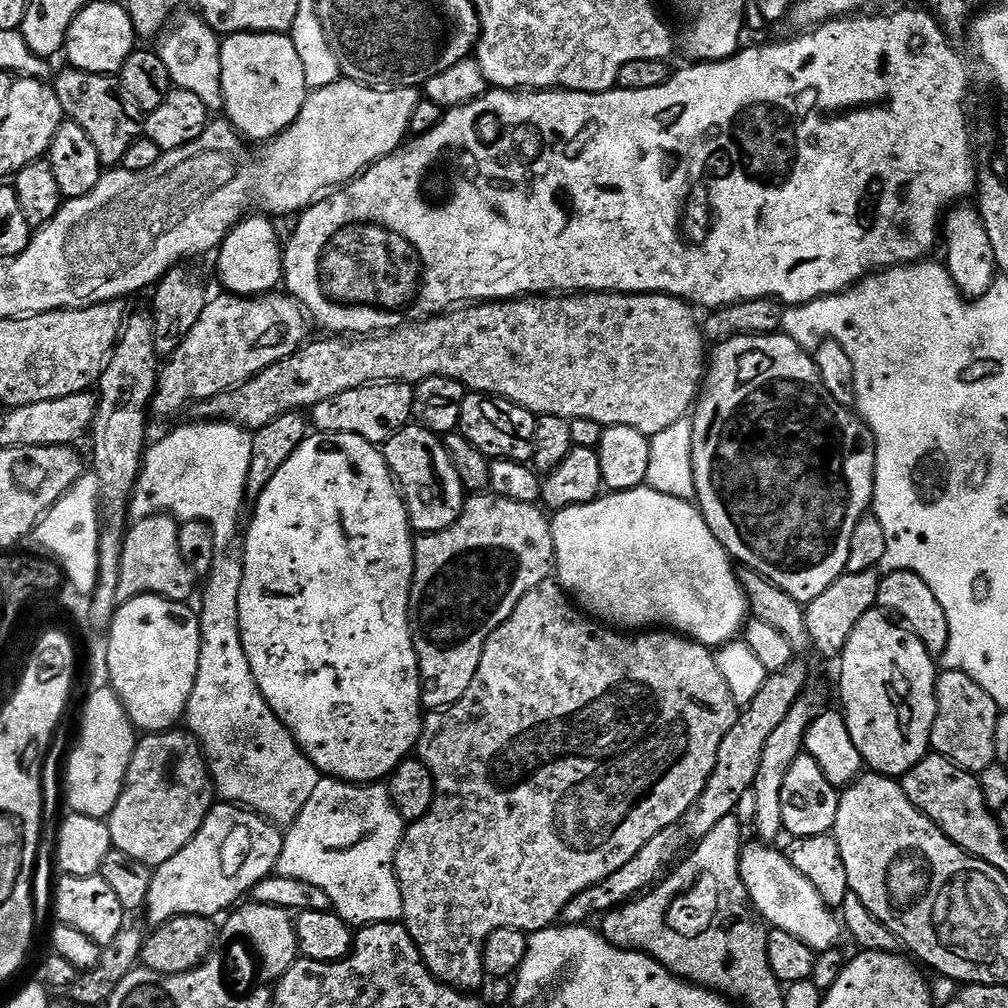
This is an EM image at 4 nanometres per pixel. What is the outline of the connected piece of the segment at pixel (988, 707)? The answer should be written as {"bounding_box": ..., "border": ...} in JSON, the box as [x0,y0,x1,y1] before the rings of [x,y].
{"bounding_box":[931,670,1002,774],"border":[[[944,670],[936,677],[936,717],[932,727],[931,751],[945,756],[959,768],[977,774],[996,763],[994,730],[1002,709],[970,678],[959,670]]]}

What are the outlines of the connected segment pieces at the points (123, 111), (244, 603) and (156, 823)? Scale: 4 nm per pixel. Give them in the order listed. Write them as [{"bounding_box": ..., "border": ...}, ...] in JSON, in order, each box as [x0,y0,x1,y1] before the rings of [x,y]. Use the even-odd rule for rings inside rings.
[{"bounding_box":[54,66,145,170],"border":[[[71,66],[65,69],[65,72],[58,73],[56,80],[54,79],[58,102],[62,102],[65,117],[86,130],[105,169],[112,170],[123,165],[126,150],[130,150],[130,146],[134,146],[134,142],[144,136],[145,113],[134,106],[134,102],[130,102],[119,79],[99,76],[93,72],[79,72]]]},{"bounding_box":[238,432,422,784],"border":[[[333,432],[310,434],[302,442],[302,446],[298,446],[298,450],[294,450],[294,454],[290,454],[290,458],[286,458],[285,464],[282,465],[282,470],[278,470],[278,474],[274,474],[274,478],[270,478],[270,486],[266,486],[266,490],[262,490],[260,497],[254,501],[253,508],[256,509],[252,512],[252,521],[249,524],[247,521],[246,531],[242,536],[242,544],[244,540],[244,552],[242,551],[244,573],[242,574],[242,590],[238,594],[238,618],[240,619],[242,646],[246,650],[246,658],[250,662],[250,670],[254,674],[254,682],[258,682],[258,690],[262,690],[262,698],[266,698],[270,710],[274,710],[276,717],[290,730],[290,734],[296,740],[297,746],[303,750],[306,758],[310,758],[312,765],[321,774],[334,780],[346,780],[350,784],[375,784],[383,781],[391,776],[392,771],[403,760],[409,759],[413,755],[420,739],[420,726],[422,723],[420,667],[418,666],[418,658],[414,650],[412,631],[408,621],[408,607],[410,606],[412,579],[414,578],[414,529],[408,523],[408,511],[404,505],[404,498],[400,494],[395,478],[392,477],[392,471],[388,468],[384,453],[377,445],[370,443],[366,438],[362,438],[358,434],[334,434]]]},{"bounding_box":[106,731,214,870],"border":[[[180,731],[154,732],[137,739],[124,789],[106,821],[113,848],[122,850],[122,854],[130,854],[130,858],[138,858],[138,862],[146,862],[154,870],[162,862],[170,862],[170,858],[174,858],[174,854],[198,834],[209,810],[214,807],[214,785],[208,758],[191,731]]]}]

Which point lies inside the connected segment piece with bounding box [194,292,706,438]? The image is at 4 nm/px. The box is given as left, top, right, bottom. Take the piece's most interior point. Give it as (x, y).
(620, 359)

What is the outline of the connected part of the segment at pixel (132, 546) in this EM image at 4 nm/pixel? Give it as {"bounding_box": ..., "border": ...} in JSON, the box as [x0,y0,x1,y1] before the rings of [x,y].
{"bounding_box":[118,515,197,601],"border":[[[171,515],[145,516],[127,529],[122,546],[122,566],[118,570],[118,601],[139,596],[161,596],[167,600],[191,601],[197,577],[182,562],[178,552],[180,524]]]}

